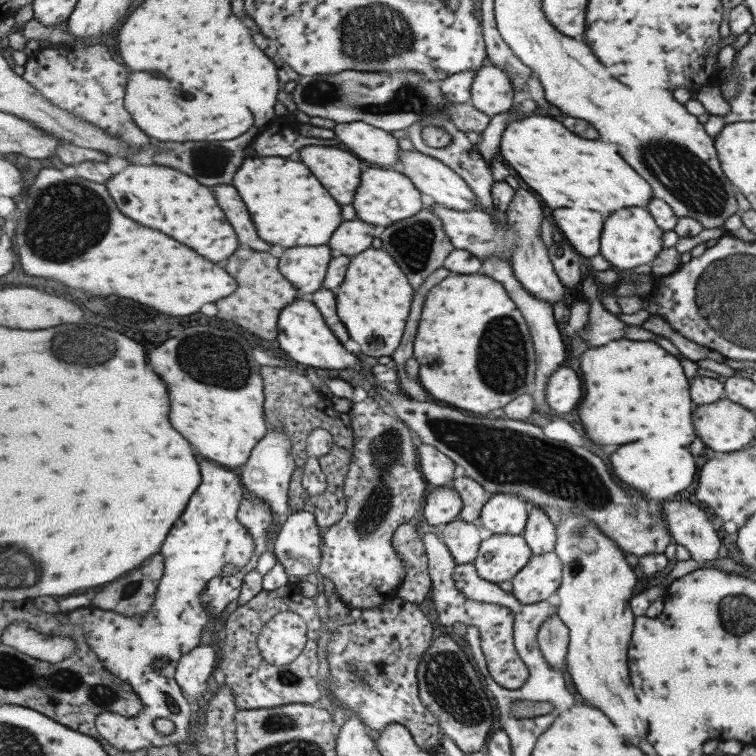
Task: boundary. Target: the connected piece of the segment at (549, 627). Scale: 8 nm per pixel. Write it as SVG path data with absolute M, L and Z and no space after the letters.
M558 613L549 617L541 626L539 636L540 649L544 651L545 658L554 669L567 668L567 653L570 643L570 630L565 626Z

